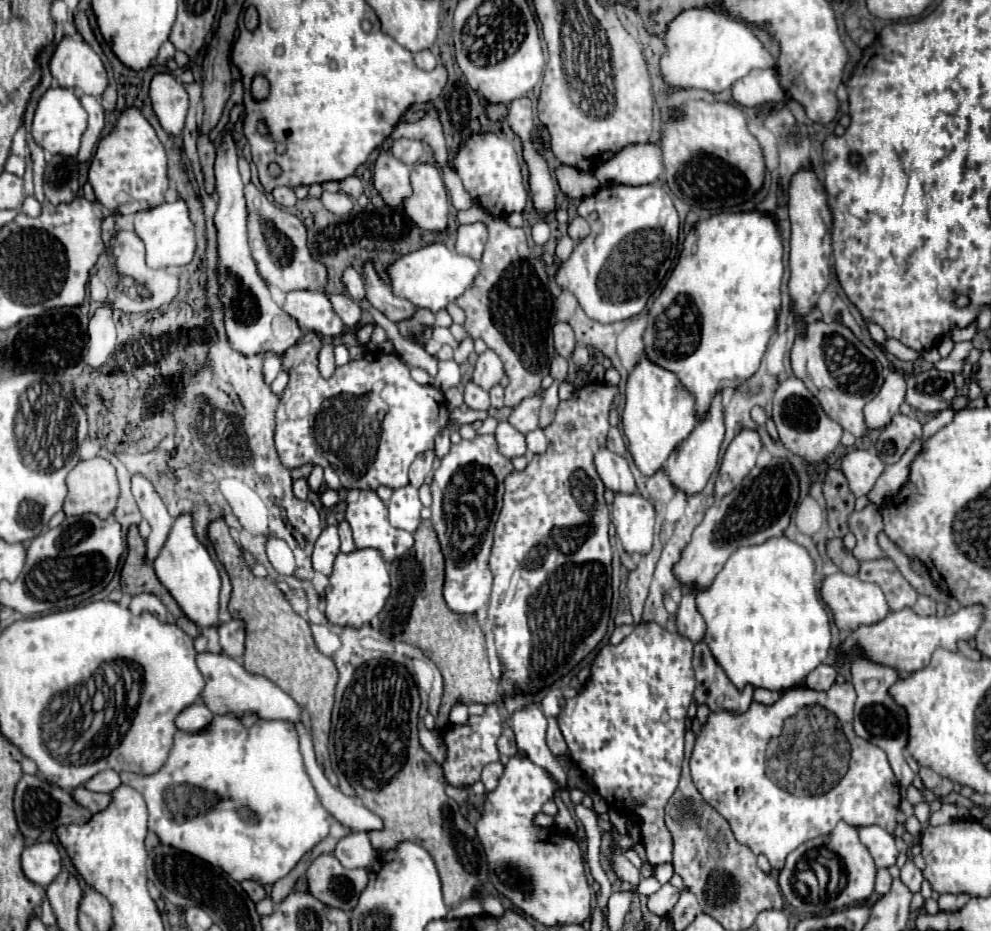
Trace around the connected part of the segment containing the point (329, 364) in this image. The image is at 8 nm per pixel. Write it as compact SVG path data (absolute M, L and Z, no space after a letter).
M325 342L319 352L319 372L323 378L331 378L335 372L335 360L333 360L333 342Z

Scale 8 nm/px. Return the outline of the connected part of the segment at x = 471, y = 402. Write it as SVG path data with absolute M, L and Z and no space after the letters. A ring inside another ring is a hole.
M475 382L465 384L465 404L473 410L487 410L489 408L489 392L477 386Z

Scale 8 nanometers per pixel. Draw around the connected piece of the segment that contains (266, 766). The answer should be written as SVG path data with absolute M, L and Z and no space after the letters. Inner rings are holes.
M215 716L213 726L209 726L209 730L201 734L177 732L169 758L159 772L149 776L121 772L121 780L123 784L141 790L149 808L149 830L157 832L163 844L185 850L209 862L211 866L221 868L237 882L255 880L263 886L275 884L277 880L285 878L315 844L327 838L331 826L331 816L325 812L321 798L311 784L311 778L303 764L303 756L299 752L297 734L293 734L293 726L289 726L289 722L259 720L251 728L243 728L237 718ZM195 786L201 788L199 794L211 794L211 798L215 800L211 810L205 806L201 810L201 802L195 798Z

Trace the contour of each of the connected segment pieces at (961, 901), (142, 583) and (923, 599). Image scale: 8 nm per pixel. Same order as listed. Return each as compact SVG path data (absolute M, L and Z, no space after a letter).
M941 894L939 896L939 910L941 912L957 912L961 910L965 904L969 902L969 898L965 898L965 894Z
M137 526L129 528L127 546L129 546L129 554L127 554L123 570L121 570L121 590L127 592L127 594L131 594L131 596L141 594L141 592L155 594L157 598L161 598L161 602L165 602L167 610L173 614L173 618L181 626L181 630L185 630L185 634L189 634L191 638L199 638L201 630L197 628L197 624L191 622L183 614L183 610L173 600L173 596L169 594L169 590L159 582L159 578L157 578L151 562L145 556L145 552L147 552L145 540L139 536Z
M921 594L921 596L917 598L913 610L915 610L917 614L921 614L921 616L931 616L931 614L937 612L937 608L935 608L935 600L929 598L929 596L923 596L923 594Z

